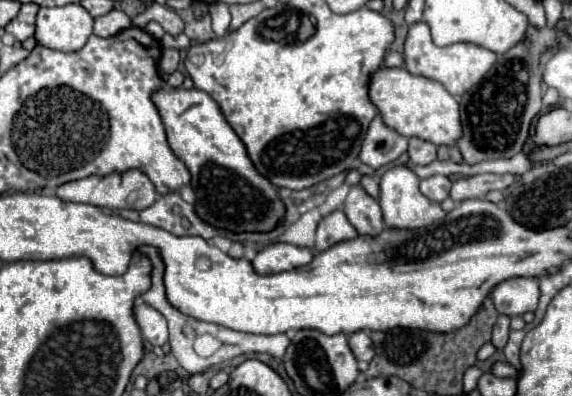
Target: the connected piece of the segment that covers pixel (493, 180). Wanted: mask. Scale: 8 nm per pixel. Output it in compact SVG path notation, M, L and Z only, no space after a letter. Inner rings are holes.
M476 174L476 176L464 176L452 182L450 198L454 202L462 202L468 198L484 198L490 190L506 190L510 184L520 180L520 176L514 174Z

